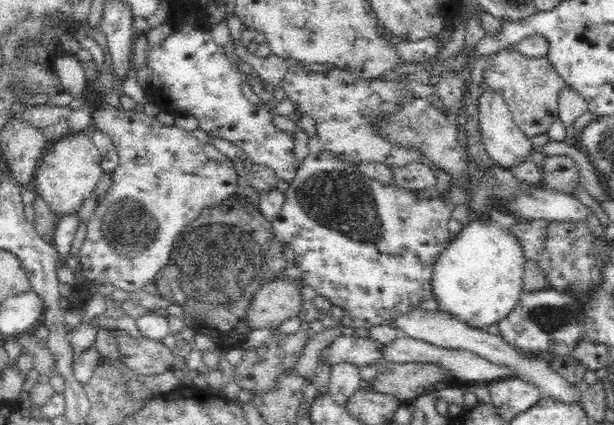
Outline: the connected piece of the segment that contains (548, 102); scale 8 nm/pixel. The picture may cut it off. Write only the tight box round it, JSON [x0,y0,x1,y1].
[481,45,568,138]

